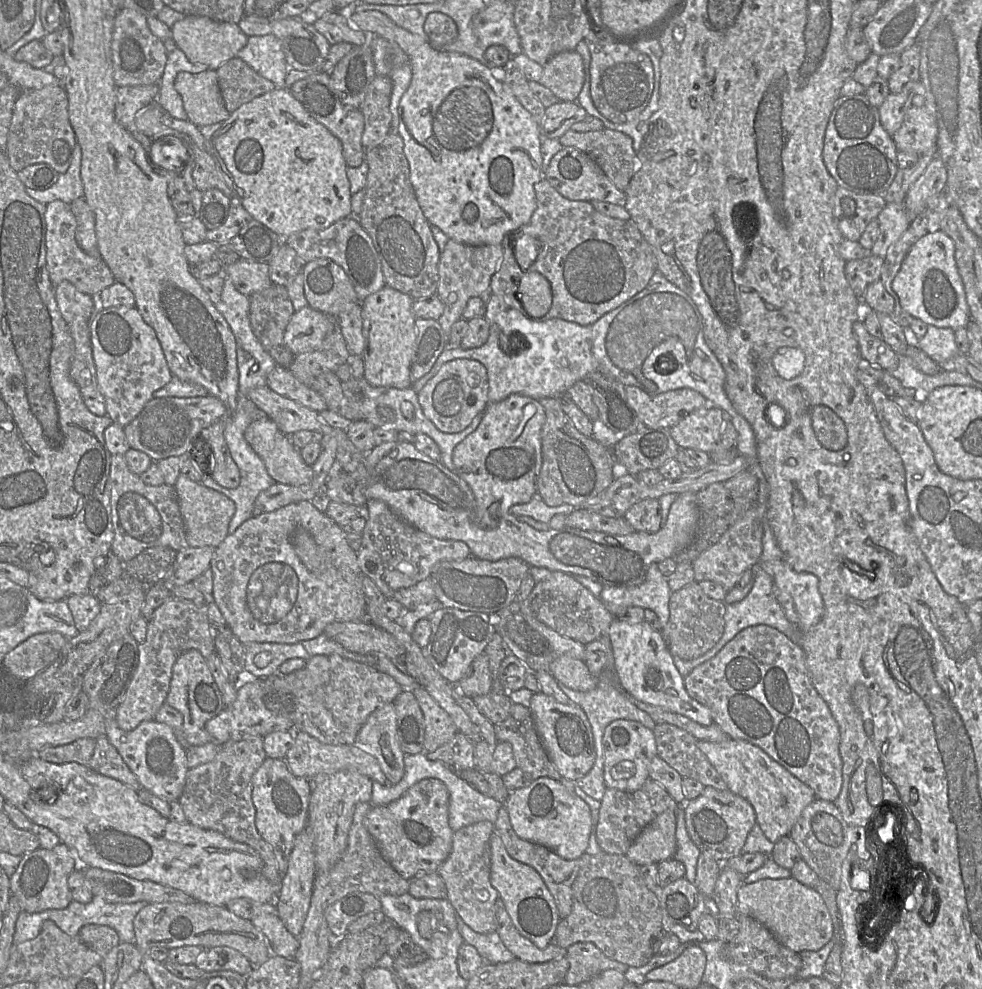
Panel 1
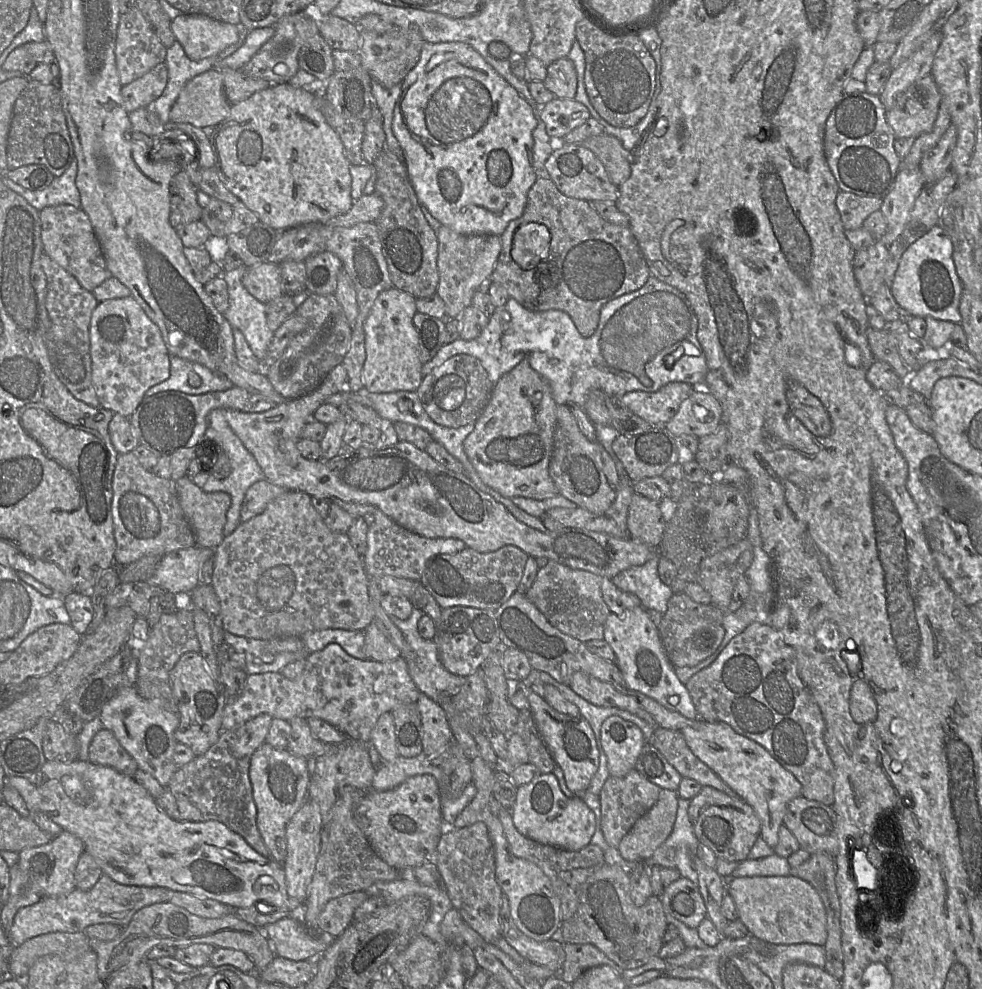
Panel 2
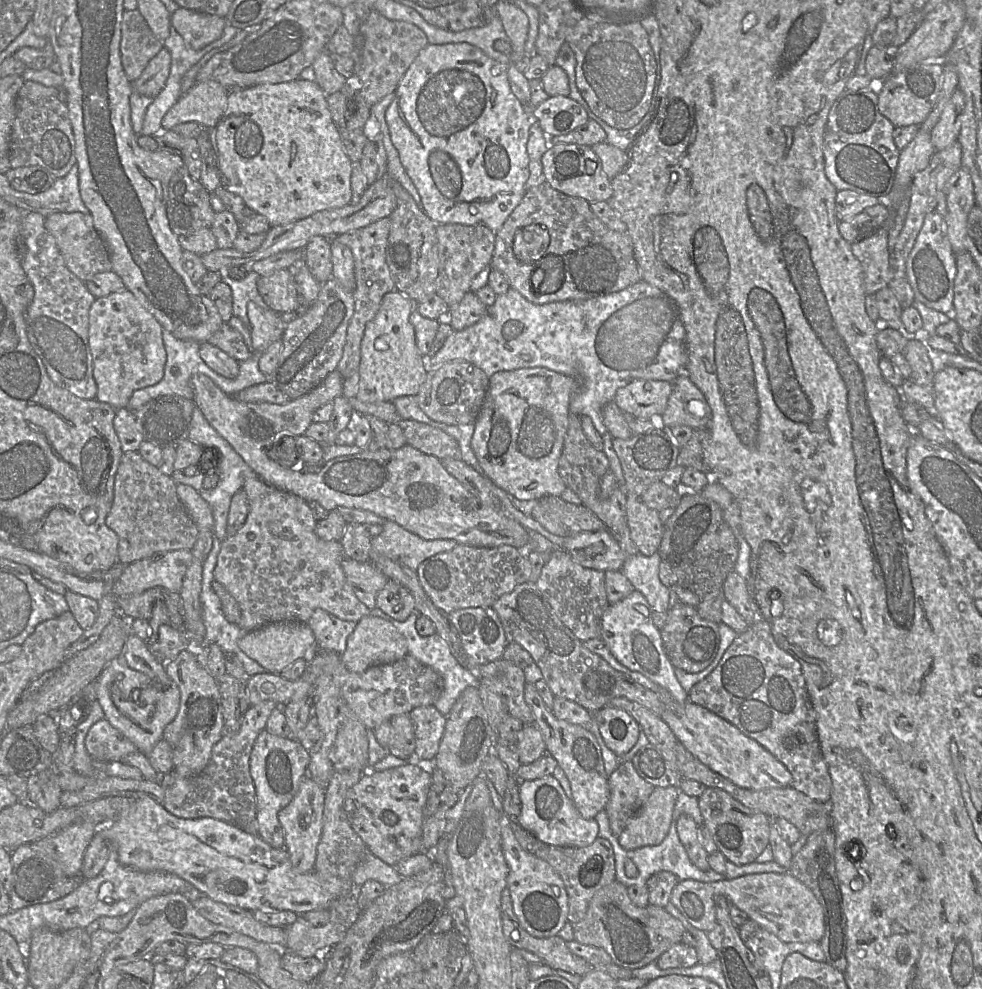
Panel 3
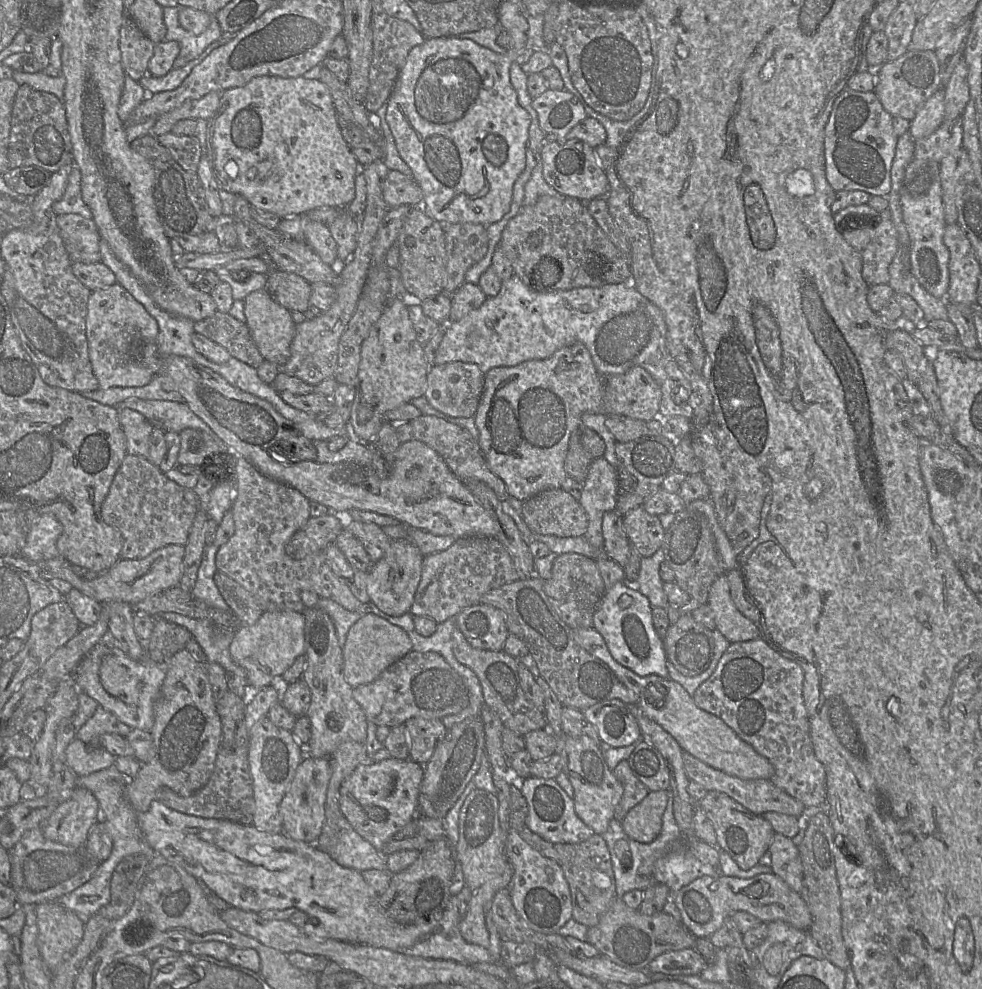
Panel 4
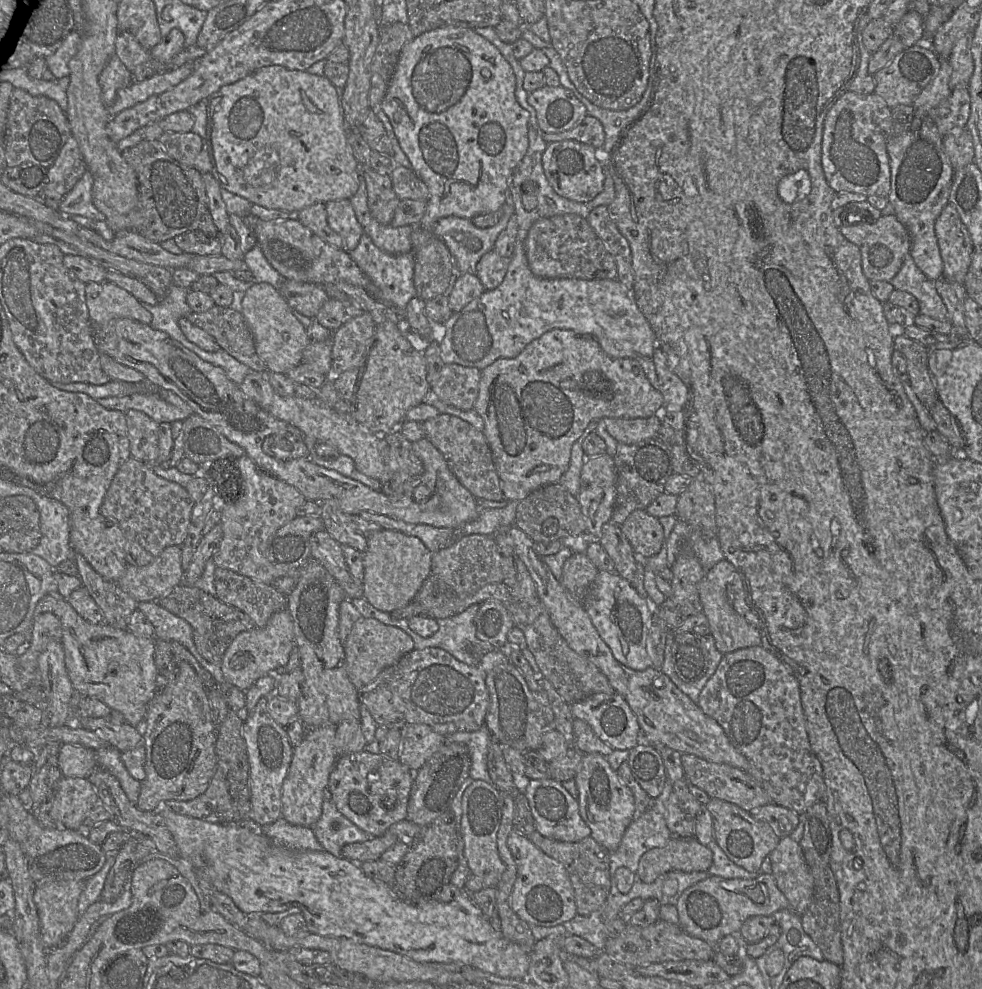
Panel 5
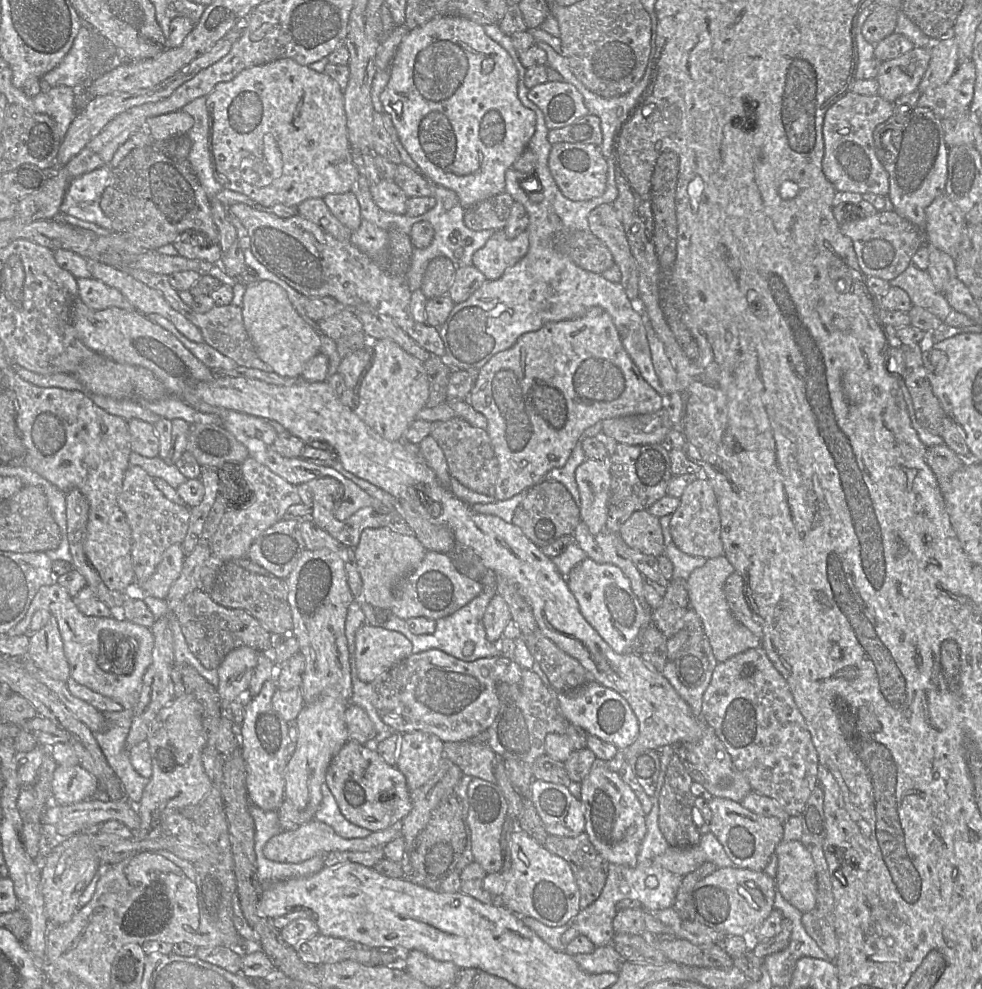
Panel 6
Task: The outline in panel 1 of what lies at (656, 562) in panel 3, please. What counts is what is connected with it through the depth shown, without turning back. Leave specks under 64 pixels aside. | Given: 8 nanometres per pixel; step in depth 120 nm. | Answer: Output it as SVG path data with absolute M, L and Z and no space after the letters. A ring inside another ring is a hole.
M654 563L649 567L641 585L603 587L600 600L612 615L617 615L627 607L650 609L658 616L663 628L669 621L671 595L668 579L662 575L658 564Z

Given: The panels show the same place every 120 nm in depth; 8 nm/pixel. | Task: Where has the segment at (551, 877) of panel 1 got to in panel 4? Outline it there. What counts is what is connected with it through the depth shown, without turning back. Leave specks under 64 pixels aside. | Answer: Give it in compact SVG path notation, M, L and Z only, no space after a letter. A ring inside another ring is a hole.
M526 826L518 833L532 848L554 860L562 868L571 892L572 919L588 928L597 925L617 897L610 853L602 836L594 833L578 844L558 844L544 840Z

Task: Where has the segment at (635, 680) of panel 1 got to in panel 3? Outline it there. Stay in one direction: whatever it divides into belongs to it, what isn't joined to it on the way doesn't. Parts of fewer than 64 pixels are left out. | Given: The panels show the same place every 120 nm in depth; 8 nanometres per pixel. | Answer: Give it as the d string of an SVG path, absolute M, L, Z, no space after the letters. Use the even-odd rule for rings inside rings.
M634 590L627 598L609 605L605 610L602 616L601 638L622 665L664 687L678 703L684 704L689 700L689 695L675 676L675 667L665 653L661 633L653 624L651 611L646 598Z

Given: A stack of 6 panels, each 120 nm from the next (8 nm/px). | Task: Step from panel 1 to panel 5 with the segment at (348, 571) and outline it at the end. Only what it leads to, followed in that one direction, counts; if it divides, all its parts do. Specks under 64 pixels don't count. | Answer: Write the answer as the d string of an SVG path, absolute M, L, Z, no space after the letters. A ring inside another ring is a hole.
M243 455L238 459L242 473L242 492L229 504L223 504L220 525L223 536L218 549L212 555L217 567L231 570L254 580L271 584L279 577L298 576L297 570L281 570L266 558L269 538L282 526L293 520L296 509L306 498L294 486L259 469L251 458Z

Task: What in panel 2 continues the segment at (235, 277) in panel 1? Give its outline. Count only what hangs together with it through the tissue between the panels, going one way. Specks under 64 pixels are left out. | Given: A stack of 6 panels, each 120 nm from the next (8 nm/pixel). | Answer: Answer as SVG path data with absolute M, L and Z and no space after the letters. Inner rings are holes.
M266 261L248 267L242 283L251 295L264 304L284 294L279 264Z

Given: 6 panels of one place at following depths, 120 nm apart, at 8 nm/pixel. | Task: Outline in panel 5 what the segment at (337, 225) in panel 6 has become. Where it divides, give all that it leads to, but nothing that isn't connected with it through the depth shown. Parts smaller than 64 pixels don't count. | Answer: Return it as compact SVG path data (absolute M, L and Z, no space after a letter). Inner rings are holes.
M324 203L308 206L296 213L295 217L326 243L336 248L343 248L343 239L328 224Z

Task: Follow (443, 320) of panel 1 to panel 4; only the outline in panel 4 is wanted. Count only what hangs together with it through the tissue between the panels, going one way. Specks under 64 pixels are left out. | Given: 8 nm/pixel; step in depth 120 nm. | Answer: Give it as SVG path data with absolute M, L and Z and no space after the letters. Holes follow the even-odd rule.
M456 223L445 226L447 255L444 292L452 295L465 281L466 272L487 254L489 238L486 226Z

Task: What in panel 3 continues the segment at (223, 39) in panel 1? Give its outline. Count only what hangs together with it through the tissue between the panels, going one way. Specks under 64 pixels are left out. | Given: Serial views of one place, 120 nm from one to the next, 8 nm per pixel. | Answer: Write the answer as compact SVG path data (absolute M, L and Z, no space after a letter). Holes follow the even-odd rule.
M179 7L171 15L171 25L186 45L200 50L219 39L227 24L225 18Z

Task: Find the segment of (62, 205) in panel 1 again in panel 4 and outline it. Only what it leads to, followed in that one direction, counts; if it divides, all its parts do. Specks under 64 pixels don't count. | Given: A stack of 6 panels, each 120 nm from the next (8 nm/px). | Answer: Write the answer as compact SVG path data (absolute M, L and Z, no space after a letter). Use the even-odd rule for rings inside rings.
M63 214L56 217L59 234L72 263L93 264L101 262L100 234L93 219L79 214Z

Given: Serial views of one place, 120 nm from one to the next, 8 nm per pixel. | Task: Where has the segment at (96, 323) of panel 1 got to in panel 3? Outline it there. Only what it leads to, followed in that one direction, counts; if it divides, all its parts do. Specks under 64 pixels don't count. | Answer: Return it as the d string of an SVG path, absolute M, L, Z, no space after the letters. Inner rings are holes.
M127 289L97 298L89 310L89 347L93 376L97 384L96 399L115 409L127 408L134 391L157 384L164 375L167 359L163 343L163 327Z

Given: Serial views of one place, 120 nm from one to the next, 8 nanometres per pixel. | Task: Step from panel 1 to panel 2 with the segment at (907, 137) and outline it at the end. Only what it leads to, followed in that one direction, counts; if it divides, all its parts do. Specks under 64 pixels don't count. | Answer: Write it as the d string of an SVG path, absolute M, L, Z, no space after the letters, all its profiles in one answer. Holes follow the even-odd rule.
M931 74L917 79L895 99L891 109L886 110L886 120L895 137L918 137L932 130L937 118L941 95Z

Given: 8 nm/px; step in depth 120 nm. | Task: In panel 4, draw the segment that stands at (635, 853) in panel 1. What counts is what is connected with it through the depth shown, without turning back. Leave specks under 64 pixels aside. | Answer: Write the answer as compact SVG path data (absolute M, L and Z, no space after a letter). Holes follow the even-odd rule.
M669 790L649 792L622 820L625 834L640 843L651 843L659 836Z

